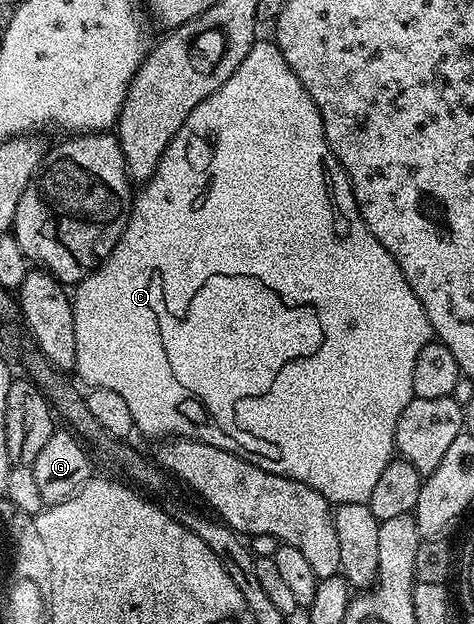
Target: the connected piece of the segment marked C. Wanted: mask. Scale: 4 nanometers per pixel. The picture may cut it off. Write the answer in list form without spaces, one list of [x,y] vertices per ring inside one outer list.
[[[257,45],[250,49],[250,53],[246,53],[246,61],[242,61],[242,65],[238,65],[238,69],[234,69],[234,73],[230,73],[226,85],[222,85],[222,89],[210,93],[210,97],[206,97],[206,101],[202,101],[202,105],[198,105],[198,109],[194,109],[194,113],[190,113],[190,117],[186,117],[182,129],[178,129],[178,133],[172,138],[166,153],[160,159],[160,164],[156,166],[156,172],[152,174],[152,178],[147,183],[143,184],[141,191],[144,192],[141,195],[139,192],[135,196],[132,212],[128,214],[128,225],[124,228],[124,234],[117,241],[115,249],[105,257],[103,263],[96,270],[90,272],[81,283],[75,284],[74,294],[71,296],[72,312],[74,313],[74,341],[76,342],[75,374],[80,374],[81,381],[88,383],[89,388],[101,387],[120,394],[122,401],[126,401],[126,405],[130,405],[130,417],[134,417],[135,430],[149,435],[150,438],[156,439],[155,441],[164,441],[169,437],[175,437],[214,445],[218,449],[226,449],[230,453],[258,465],[258,469],[293,479],[318,493],[322,493],[322,497],[326,497],[333,505],[367,503],[370,493],[374,493],[374,485],[378,481],[378,477],[382,477],[382,469],[386,469],[386,465],[394,458],[396,451],[394,429],[398,425],[398,417],[402,417],[402,409],[406,409],[406,405],[410,405],[410,401],[414,398],[412,386],[414,385],[416,355],[422,353],[422,349],[427,343],[433,342],[434,336],[428,318],[422,313],[417,313],[420,302],[414,289],[410,289],[406,277],[400,275],[398,261],[394,261],[390,257],[390,253],[384,250],[382,244],[375,242],[374,233],[370,233],[366,221],[356,217],[359,216],[360,210],[352,198],[352,183],[346,178],[344,167],[326,141],[324,122],[310,97],[310,93],[306,93],[302,81],[298,81],[298,77],[290,69],[290,65],[286,65],[286,57],[282,57],[279,47]]]

